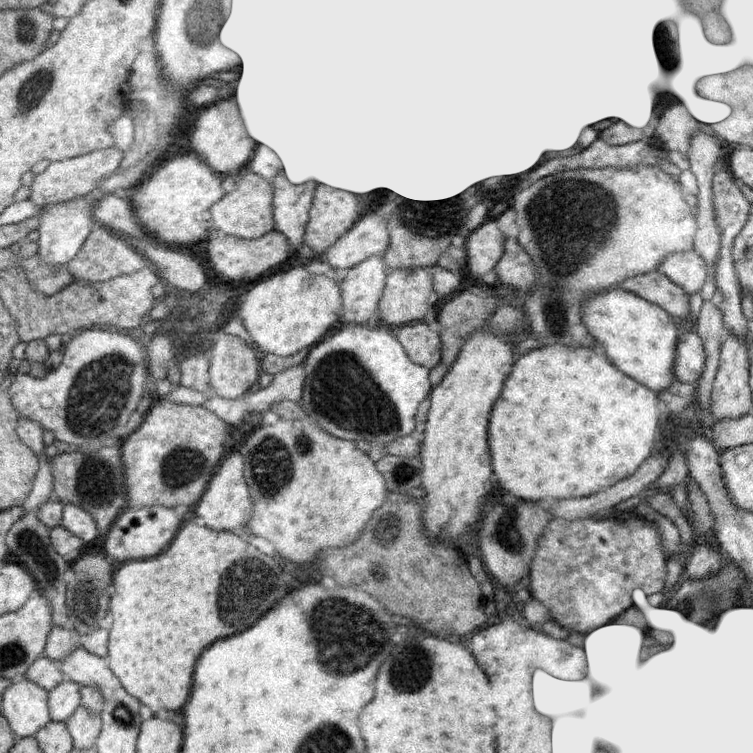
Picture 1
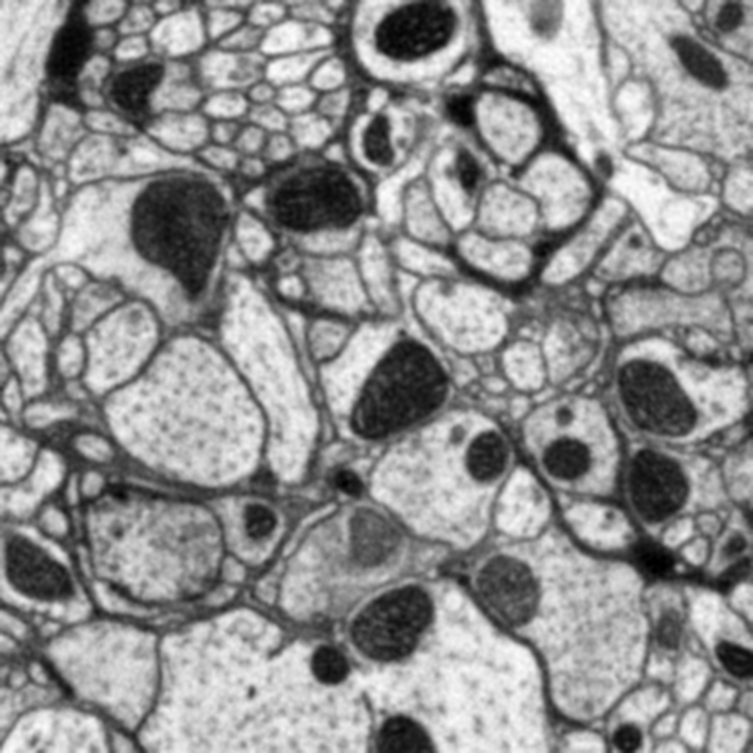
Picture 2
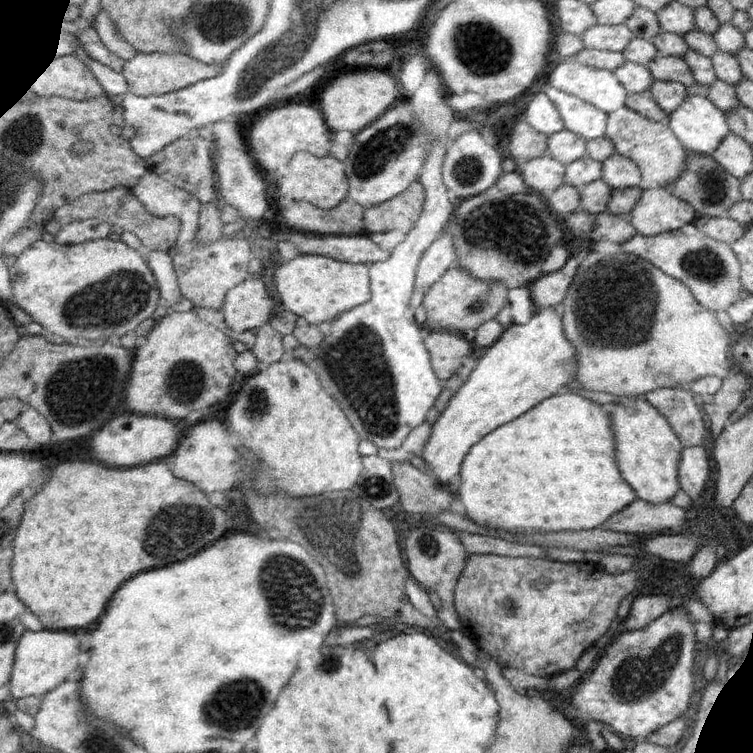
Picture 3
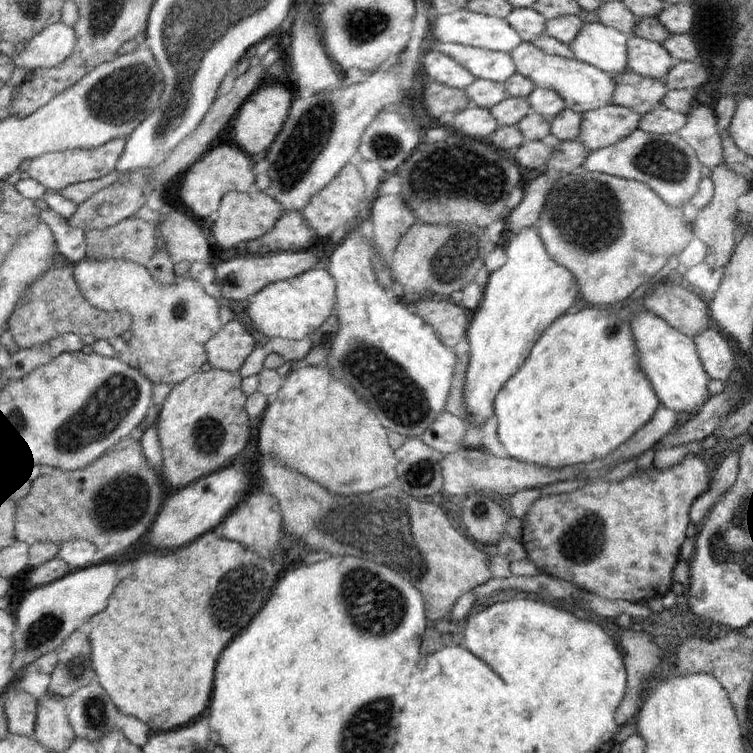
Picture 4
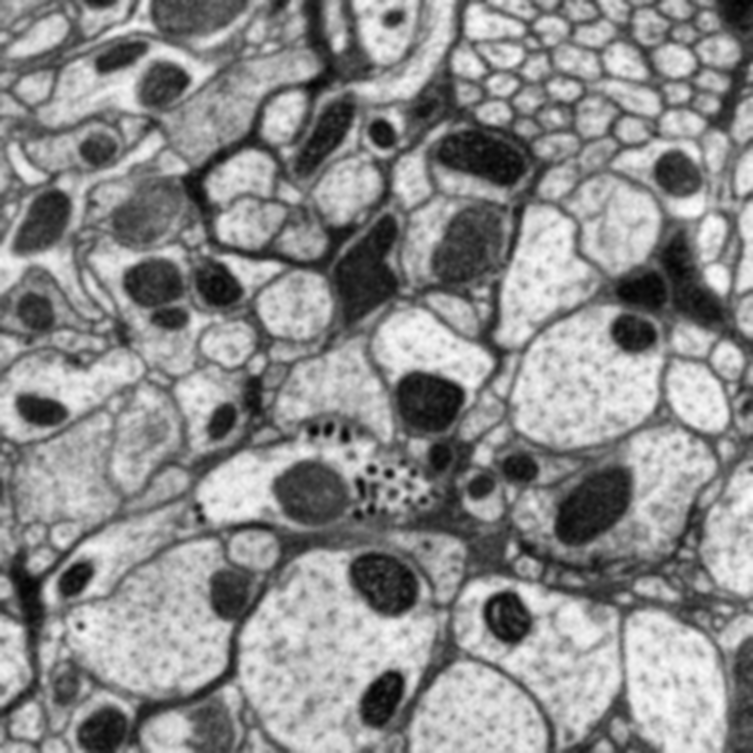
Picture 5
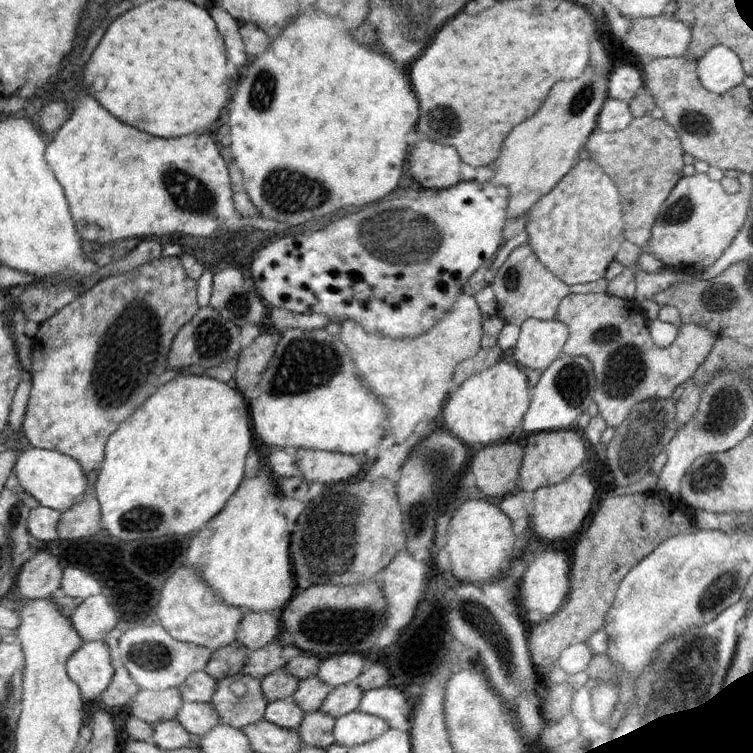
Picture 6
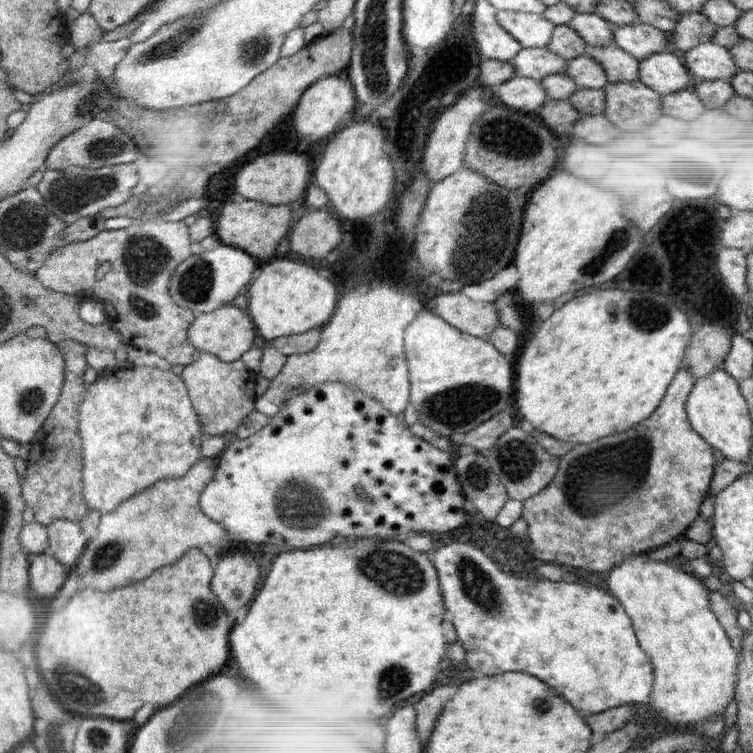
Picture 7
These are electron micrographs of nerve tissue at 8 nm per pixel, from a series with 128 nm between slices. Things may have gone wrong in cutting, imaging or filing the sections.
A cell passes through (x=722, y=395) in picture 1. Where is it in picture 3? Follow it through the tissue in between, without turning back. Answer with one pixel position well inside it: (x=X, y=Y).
(x=740, y=448)

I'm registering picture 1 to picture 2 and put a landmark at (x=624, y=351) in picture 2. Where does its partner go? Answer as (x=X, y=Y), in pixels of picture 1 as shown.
(x=125, y=349)

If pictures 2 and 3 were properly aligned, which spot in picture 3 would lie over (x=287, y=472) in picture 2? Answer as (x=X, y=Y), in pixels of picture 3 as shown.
(x=425, y=495)

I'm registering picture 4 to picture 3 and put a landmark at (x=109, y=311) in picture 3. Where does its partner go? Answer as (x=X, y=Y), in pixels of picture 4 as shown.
(x=105, y=422)

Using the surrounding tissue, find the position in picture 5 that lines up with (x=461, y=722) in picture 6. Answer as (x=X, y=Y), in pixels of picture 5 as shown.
(x=416, y=17)

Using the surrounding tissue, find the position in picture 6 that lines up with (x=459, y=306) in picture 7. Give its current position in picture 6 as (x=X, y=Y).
(x=326, y=477)

